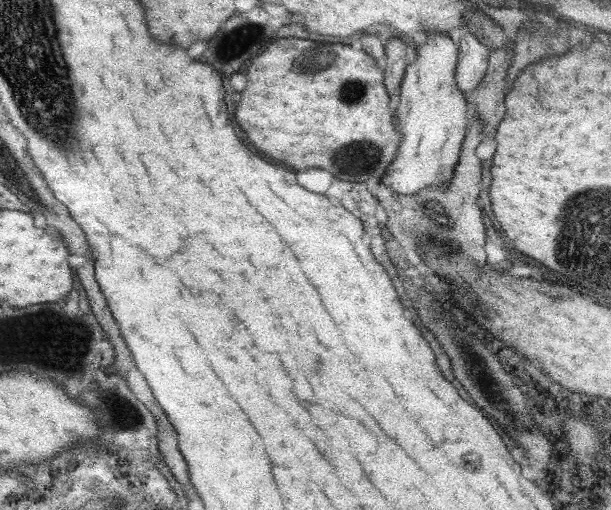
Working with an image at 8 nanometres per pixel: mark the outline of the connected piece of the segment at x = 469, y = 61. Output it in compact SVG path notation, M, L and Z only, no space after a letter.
M469 32L462 33L459 40L458 63L455 80L462 94L476 86L486 73L488 48Z

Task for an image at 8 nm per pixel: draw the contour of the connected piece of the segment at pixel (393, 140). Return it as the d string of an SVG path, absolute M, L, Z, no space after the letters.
M276 37L250 62L251 66L244 67L247 86L237 102L235 122L241 130L245 130L247 140L255 148L261 148L261 152L269 158L291 166L295 172L323 168L335 179L359 183L367 182L371 176L381 178L395 158L400 134L393 112L394 103L383 84L384 74L377 67L375 59L361 49L354 50L350 44L321 44L309 39Z

